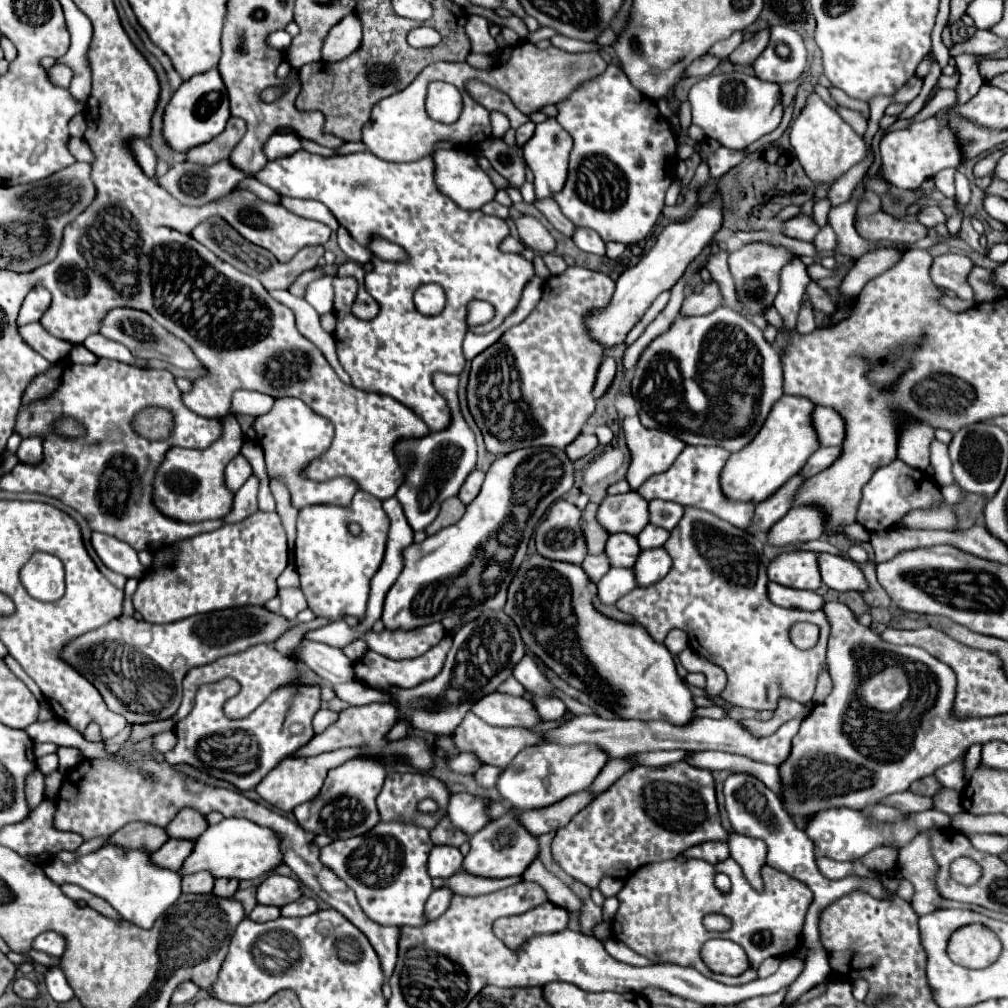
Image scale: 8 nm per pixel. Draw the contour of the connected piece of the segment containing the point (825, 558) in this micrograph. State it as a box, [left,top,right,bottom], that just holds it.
[817,553,867,591]

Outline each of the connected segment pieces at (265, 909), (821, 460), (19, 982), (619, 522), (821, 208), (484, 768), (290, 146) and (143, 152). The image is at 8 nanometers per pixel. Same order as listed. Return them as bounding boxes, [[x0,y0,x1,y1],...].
[[249,905,281,923],[801,447,841,477],[13,977,39,1001],[597,491,649,535],[813,198,831,227],[474,765,502,788],[265,133,301,159],[131,139,157,179]]

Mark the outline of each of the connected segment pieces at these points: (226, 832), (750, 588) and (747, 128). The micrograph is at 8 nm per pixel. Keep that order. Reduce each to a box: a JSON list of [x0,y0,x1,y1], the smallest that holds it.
[[179,819,283,879],[617,507,829,709],[689,73,783,149]]

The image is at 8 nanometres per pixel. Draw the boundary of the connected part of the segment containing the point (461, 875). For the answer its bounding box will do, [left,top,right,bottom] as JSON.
[447,869,521,897]

